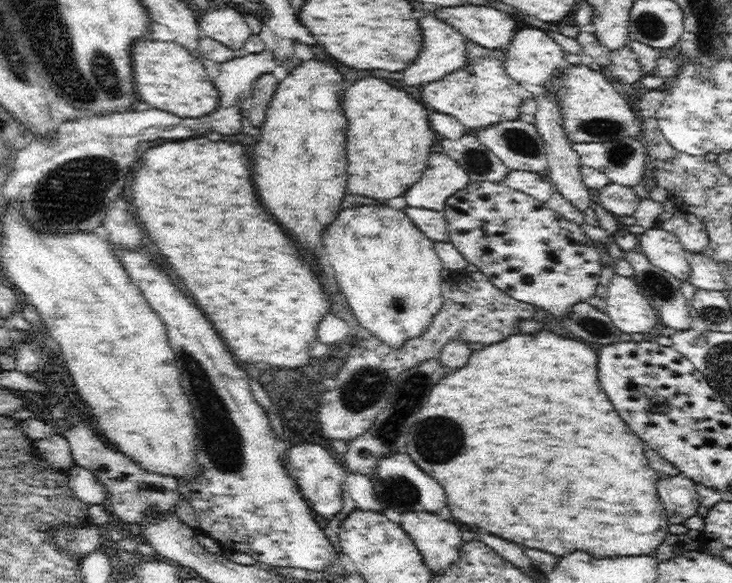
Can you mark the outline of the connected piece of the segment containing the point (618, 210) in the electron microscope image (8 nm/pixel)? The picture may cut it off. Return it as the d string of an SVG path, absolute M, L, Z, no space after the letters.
M610 182L598 191L596 201L602 203L606 210L621 218L634 214L640 197L636 195L632 187Z

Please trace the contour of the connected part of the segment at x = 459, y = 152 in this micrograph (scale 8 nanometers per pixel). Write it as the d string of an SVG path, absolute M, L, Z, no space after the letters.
M468 131L462 138L458 140L450 140L444 138L440 140L442 148L436 148L436 150L442 150L442 152L450 155L458 164L469 174L469 179L474 182L482 182L490 180L492 182L502 182L507 173L510 171L507 166L487 147L484 146L478 137L471 131Z

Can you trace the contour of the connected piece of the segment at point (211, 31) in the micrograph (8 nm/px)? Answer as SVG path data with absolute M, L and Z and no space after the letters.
M212 8L203 16L199 16L198 23L202 36L221 42L238 54L252 36L243 14L234 8Z

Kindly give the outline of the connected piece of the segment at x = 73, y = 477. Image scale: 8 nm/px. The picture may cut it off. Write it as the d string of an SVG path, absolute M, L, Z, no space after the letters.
M74 465L66 472L68 472L68 484L72 487L78 500L87 505L102 504L108 497L104 484L88 468Z

